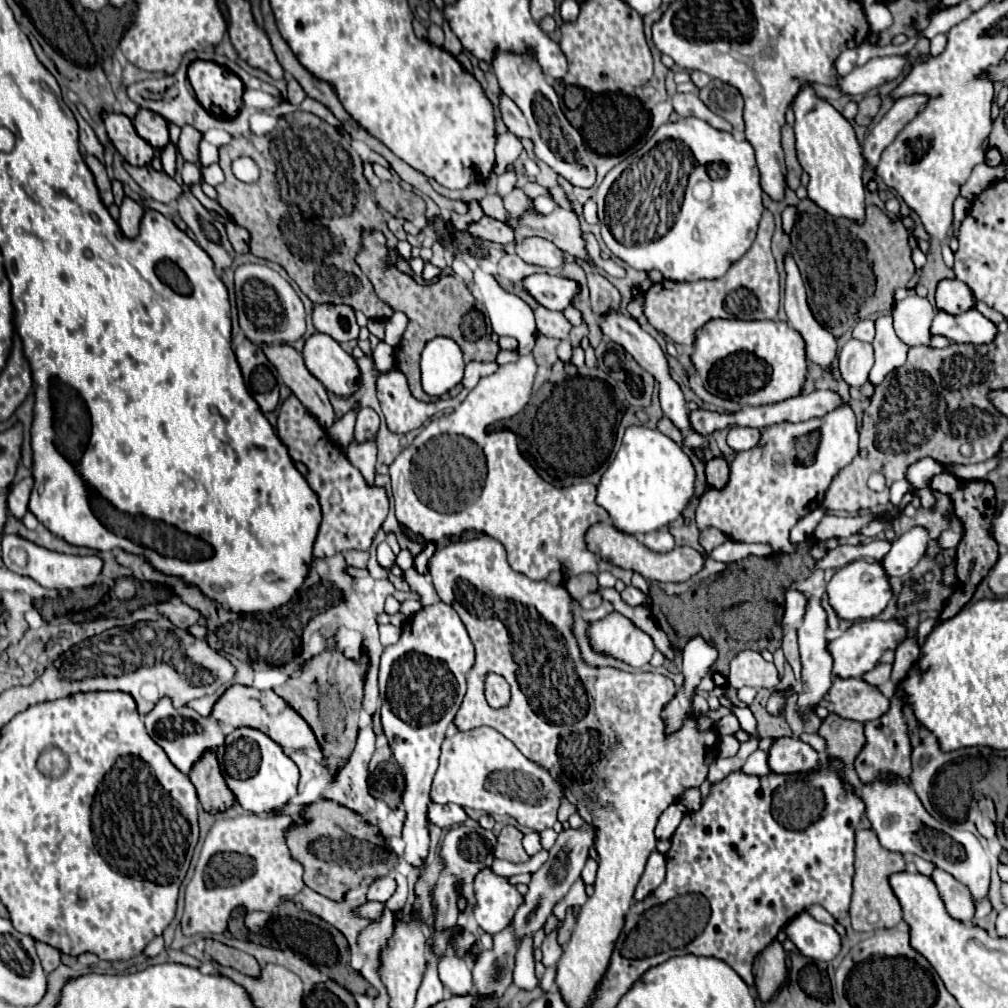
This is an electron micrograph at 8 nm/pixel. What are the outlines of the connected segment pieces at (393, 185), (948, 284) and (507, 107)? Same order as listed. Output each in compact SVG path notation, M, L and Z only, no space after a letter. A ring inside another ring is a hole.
M383 181L375 189L375 199L391 215L399 215L407 221L415 221L427 209L425 201L419 195L413 195L413 191L405 191L397 181Z
M943 279L937 285L935 301L937 301L937 309L953 313L953 315L963 313L975 305L971 289L957 279Z
M507 95L501 97L501 115L503 115L503 121L509 127L509 131L513 131L517 137L521 137L521 139L531 137L525 115L521 113L521 109Z

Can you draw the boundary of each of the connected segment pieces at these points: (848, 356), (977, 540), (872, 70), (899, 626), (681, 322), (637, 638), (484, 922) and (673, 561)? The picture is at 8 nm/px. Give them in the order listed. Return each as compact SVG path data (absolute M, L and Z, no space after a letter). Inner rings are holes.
M849 339L839 353L839 373L849 387L863 387L873 369L873 345Z
M939 473L937 477L933 477L929 487L933 491L941 491L941 493L951 495L953 505L955 505L955 513L963 521L963 527L965 527L965 537L957 545L957 557L955 557L957 587L953 589L953 595L949 597L949 601L943 605L943 609L939 613L939 621L947 621L947 619L955 617L969 603L977 585L981 583L981 579L989 573L989 569L997 561L997 543L995 543L991 529L989 529L991 519L995 515L995 491L985 481L959 481L957 477L953 477L949 473Z
M891 55L891 57L875 57L867 61L863 67L857 67L847 77L839 77L839 89L847 95L865 95L867 91L893 81L905 69L907 55Z
M901 619L855 621L853 627L849 627L841 637L837 637L829 643L829 651L833 655L833 673L837 673L843 679L861 677L863 673L873 671L879 665L881 655L885 651L889 651L889 649L895 651L897 645L901 645L901 641L905 641L905 637L907 637L907 629Z
M763 213L755 245L721 279L701 279L691 283L675 283L665 279L651 285L645 293L645 315L649 323L671 341L693 347L697 329L705 327L711 319L775 319L779 309L779 275L771 255L773 227L773 215Z
M611 613L591 623L589 639L597 651L609 653L633 667L643 667L651 661L651 637L621 613Z
M483 869L475 877L477 909L473 911L477 923L487 933L499 933L513 919L515 909L521 905L523 897L505 877L497 877L491 869Z
M609 521L595 523L587 531L585 539L587 539L587 547L597 557L603 557L603 559L611 561L617 567L637 571L637 573L641 573L649 581L685 583L685 581L689 581L693 575L697 575L705 567L705 557L699 551L695 551L693 547L675 547L669 553L653 553L649 547L641 545L641 541L637 541L635 537L629 537L629 533L617 533L617 529L613 529L613 525L609 525Z

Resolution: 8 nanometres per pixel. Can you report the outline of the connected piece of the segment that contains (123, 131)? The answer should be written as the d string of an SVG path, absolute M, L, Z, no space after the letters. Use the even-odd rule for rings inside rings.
M103 113L103 121L111 143L125 157L127 163L135 167L151 165L155 151L145 139L137 135L133 121L129 117L117 115L117 113Z

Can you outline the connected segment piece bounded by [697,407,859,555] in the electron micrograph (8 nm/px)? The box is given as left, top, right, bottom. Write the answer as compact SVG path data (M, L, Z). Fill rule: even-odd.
M839 407L825 417L803 423L779 423L761 429L761 441L749 451L737 453L731 465L731 479L723 491L711 489L701 497L697 507L697 527L717 527L733 541L769 543L773 553L797 551L797 543L789 539L791 529L803 519L811 507L823 503L823 495L833 477L849 465L857 449L857 419L851 407ZM817 433L819 441L811 463L797 459L797 439Z

